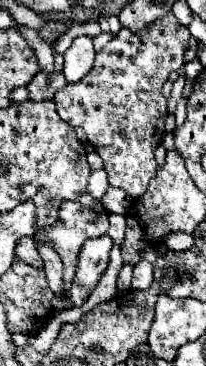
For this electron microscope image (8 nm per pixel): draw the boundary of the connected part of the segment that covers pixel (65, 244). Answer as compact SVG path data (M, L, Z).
M84 193L76 201L62 203L62 207L58 211L58 223L52 229L40 231L36 235L36 241L42 241L42 243L50 241L56 247L56 251L62 259L62 265L64 265L64 277L62 279L66 283L66 293L64 295L70 293L70 287L72 287L72 281L74 281L74 271L76 271L76 259L78 259L82 243L90 237L102 237L102 235L106 235L106 231L108 231L108 211L106 211L106 207L98 199Z

